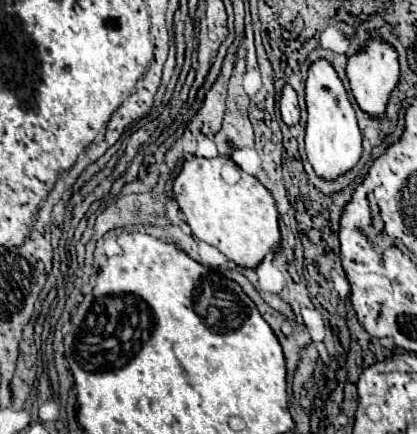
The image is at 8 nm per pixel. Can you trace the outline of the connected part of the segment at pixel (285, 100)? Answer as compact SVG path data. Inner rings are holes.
M290 83L284 85L282 89L282 97L280 97L280 113L286 125L298 123L300 121L300 107L298 107L298 97L296 91L292 89Z

